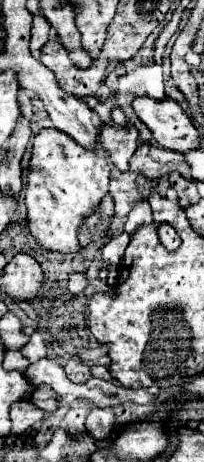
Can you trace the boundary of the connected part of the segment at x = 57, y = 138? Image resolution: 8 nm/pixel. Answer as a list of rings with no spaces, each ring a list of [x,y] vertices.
[[[57,128],[41,130],[33,140],[33,154],[29,162],[29,176],[27,176],[27,190],[25,190],[25,204],[29,212],[29,232],[35,238],[35,242],[49,250],[59,254],[75,254],[81,250],[79,244],[79,228],[85,224],[87,216],[95,212],[101,198],[109,192],[109,164],[103,150],[87,150],[79,146],[71,136],[65,132],[59,132]]]

